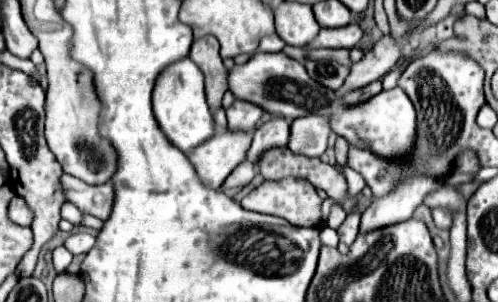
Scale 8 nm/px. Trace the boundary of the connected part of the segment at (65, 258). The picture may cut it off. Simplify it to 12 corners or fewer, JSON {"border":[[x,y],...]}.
{"border":[[58,246],[52,254],[58,274],[72,262],[72,252]]}

